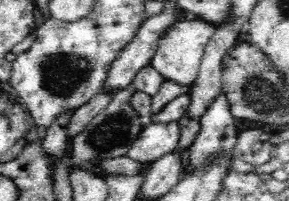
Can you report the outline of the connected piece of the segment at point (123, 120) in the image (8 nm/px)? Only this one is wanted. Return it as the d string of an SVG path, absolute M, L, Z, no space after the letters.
M125 89L112 98L112 102L101 110L90 122L84 127L82 132L73 136L70 149L71 162L74 168L78 168L83 172L94 173L96 176L106 178L108 173L98 165L100 160L110 160L117 156L127 154L130 145L140 132L142 132L144 119L134 110L130 104L130 98L134 91Z

